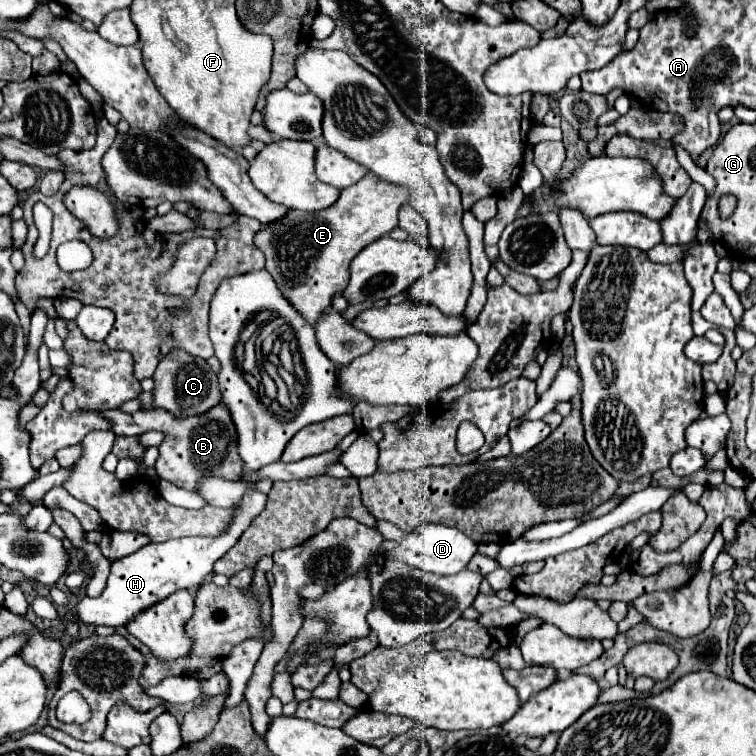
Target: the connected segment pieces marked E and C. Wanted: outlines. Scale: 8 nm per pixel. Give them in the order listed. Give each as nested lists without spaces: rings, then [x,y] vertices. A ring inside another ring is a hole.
[[[368,174],[358,184],[344,188],[340,198],[336,200],[336,204],[332,204],[330,208],[316,210],[316,212],[288,210],[288,214],[282,216],[280,220],[264,224],[262,230],[256,232],[254,242],[264,252],[266,270],[276,280],[278,288],[284,292],[284,296],[288,296],[288,300],[292,300],[296,310],[310,324],[314,324],[316,316],[320,316],[320,312],[324,312],[324,308],[328,308],[328,304],[332,302],[332,296],[346,288],[346,284],[350,280],[350,262],[356,258],[356,254],[362,248],[366,248],[366,244],[374,242],[376,238],[386,236],[392,228],[398,226],[398,210],[406,202],[408,202],[408,192],[404,192],[404,188],[400,188],[396,184],[392,186],[384,180]]]
[[[182,348],[170,350],[158,364],[154,372],[154,408],[164,408],[174,416],[194,416],[206,412],[220,402],[218,374],[210,370],[210,364],[198,356],[182,352]]]

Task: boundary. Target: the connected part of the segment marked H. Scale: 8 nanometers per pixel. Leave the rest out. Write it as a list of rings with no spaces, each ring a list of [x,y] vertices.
[[[248,492],[244,502],[240,502],[240,512],[220,538],[178,538],[160,544],[148,544],[130,556],[112,562],[108,584],[98,598],[82,598],[76,606],[78,620],[94,626],[124,626],[136,612],[160,602],[160,598],[172,594],[178,588],[196,588],[212,572],[212,564],[222,558],[240,538],[240,534],[250,526],[250,522],[264,510],[266,496],[260,492]]]

